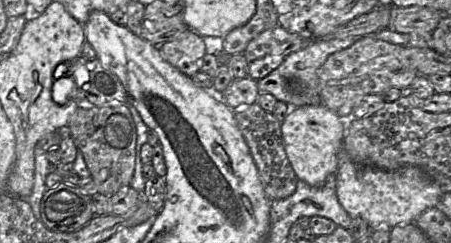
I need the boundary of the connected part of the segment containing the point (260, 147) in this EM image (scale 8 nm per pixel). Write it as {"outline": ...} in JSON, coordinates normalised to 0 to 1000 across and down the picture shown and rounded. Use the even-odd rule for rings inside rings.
{"outline":[[[572,424],[519,449],[528,523],[554,613],[570,683],[574,728],[599,823],[632,819],[647,802],[659,770],[661,733],[632,626],[623,547],[623,506]]]}

